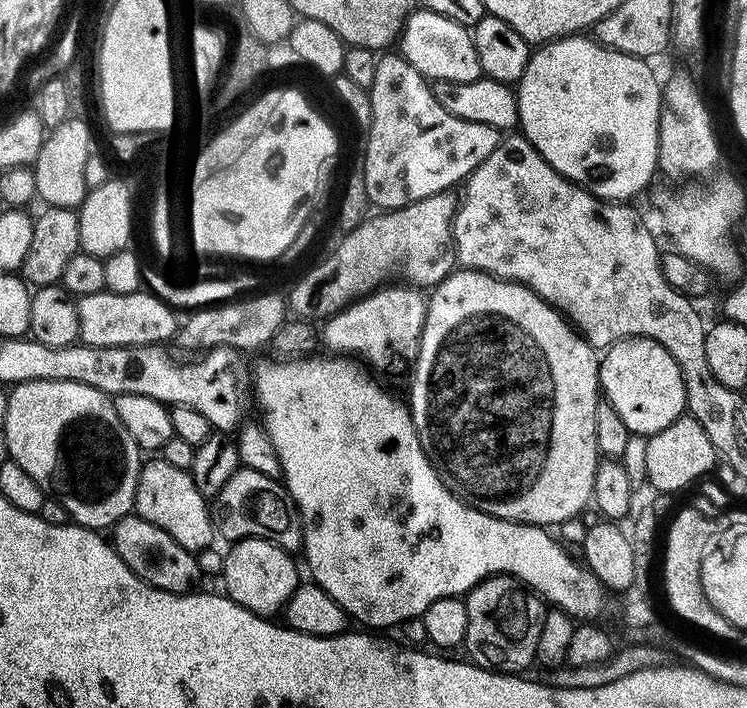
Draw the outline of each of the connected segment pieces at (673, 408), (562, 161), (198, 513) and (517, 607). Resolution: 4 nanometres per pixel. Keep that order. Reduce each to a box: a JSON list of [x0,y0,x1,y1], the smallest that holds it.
[[600,336,686,437],[514,35,662,201],[134,458,214,554],[464,576,546,674]]

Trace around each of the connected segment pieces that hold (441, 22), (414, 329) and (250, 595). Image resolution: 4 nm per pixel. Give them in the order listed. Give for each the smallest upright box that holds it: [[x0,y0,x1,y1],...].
[[398,7,482,82],[322,286,428,372],[224,540,302,618]]

